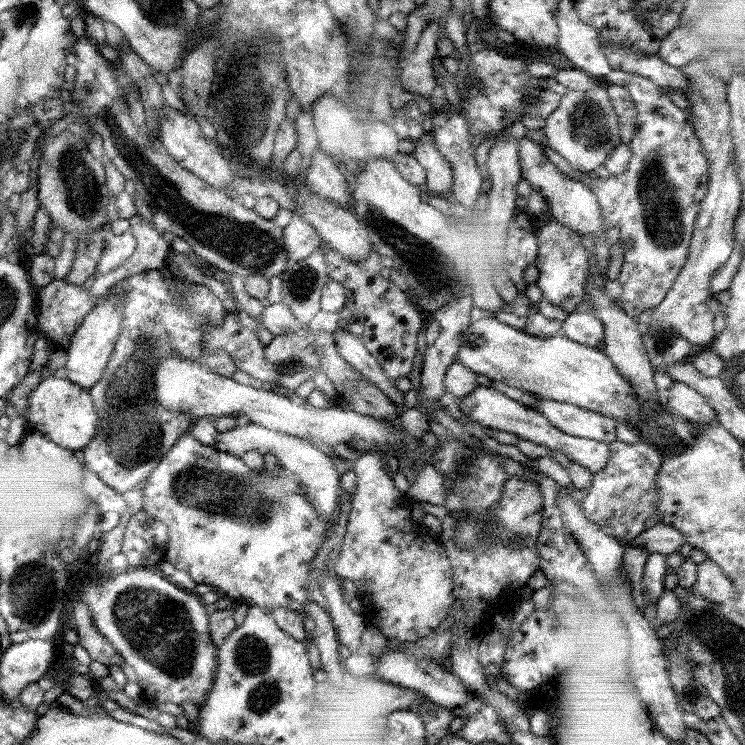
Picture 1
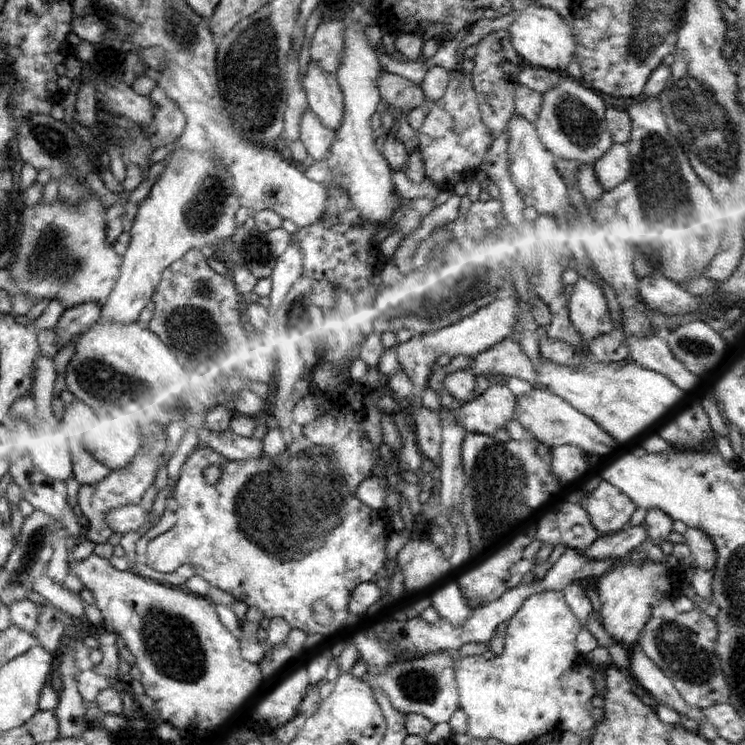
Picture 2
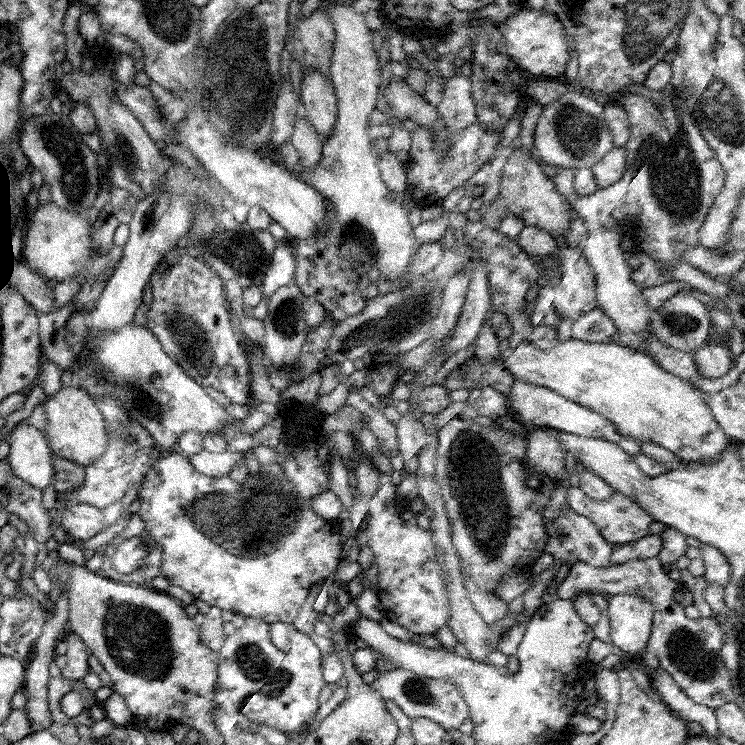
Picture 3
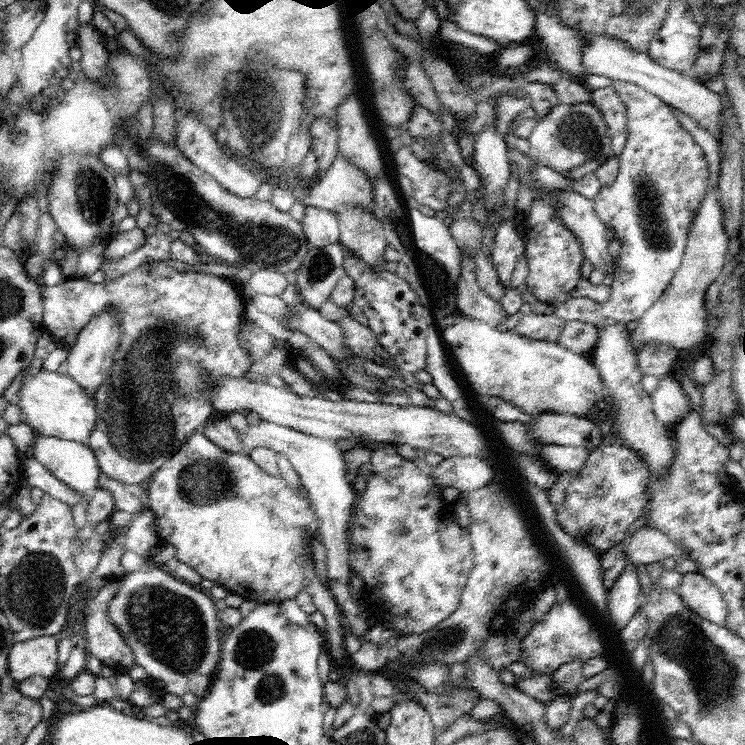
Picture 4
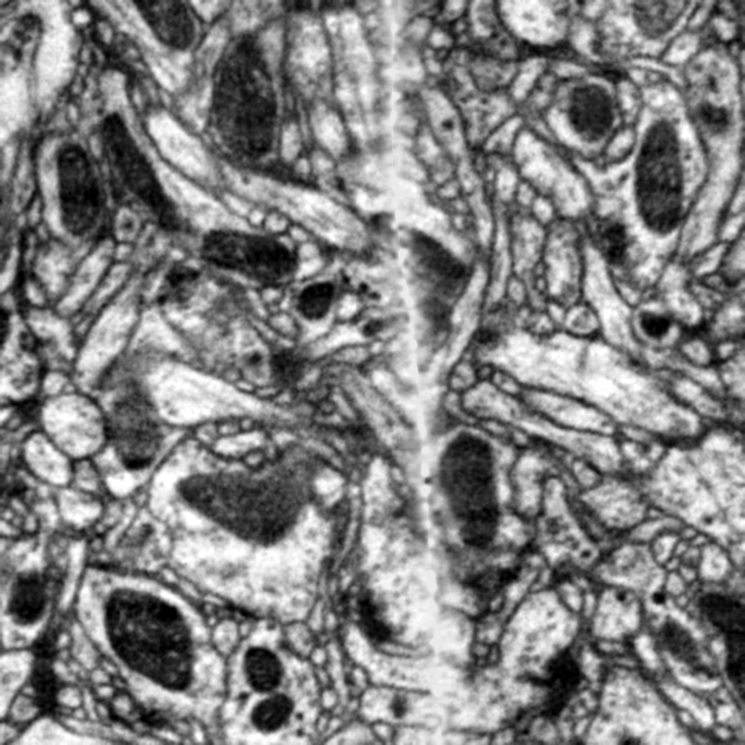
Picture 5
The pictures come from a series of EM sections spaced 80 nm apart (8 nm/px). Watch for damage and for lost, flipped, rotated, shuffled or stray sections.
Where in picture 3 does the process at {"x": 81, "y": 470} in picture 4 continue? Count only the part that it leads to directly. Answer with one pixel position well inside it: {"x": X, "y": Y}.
{"x": 30, "y": 457}

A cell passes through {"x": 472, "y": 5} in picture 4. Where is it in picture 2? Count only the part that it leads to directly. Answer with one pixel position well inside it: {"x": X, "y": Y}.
{"x": 542, "y": 38}

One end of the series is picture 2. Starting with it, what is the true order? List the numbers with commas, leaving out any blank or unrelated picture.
2, 3, 5, 1, 4

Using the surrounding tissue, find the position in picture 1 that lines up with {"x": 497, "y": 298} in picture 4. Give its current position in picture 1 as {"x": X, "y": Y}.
{"x": 506, "y": 294}

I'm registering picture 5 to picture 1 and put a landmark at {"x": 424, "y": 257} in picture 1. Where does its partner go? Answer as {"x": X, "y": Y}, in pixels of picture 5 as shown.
{"x": 434, "y": 256}

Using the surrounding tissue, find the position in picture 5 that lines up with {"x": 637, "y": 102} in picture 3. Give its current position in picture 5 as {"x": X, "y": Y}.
{"x": 650, "y": 79}

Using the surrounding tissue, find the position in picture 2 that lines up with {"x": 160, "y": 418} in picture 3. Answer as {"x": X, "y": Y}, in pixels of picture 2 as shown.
{"x": 186, "y": 407}

